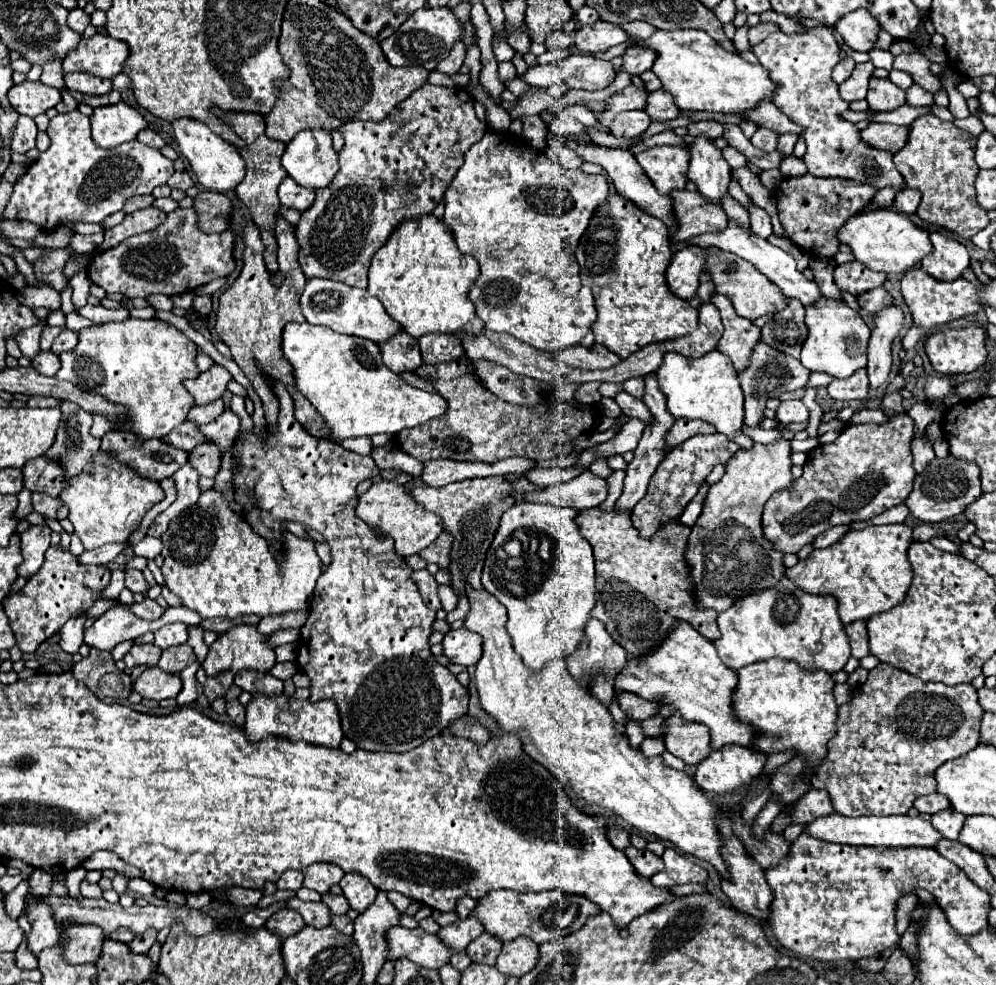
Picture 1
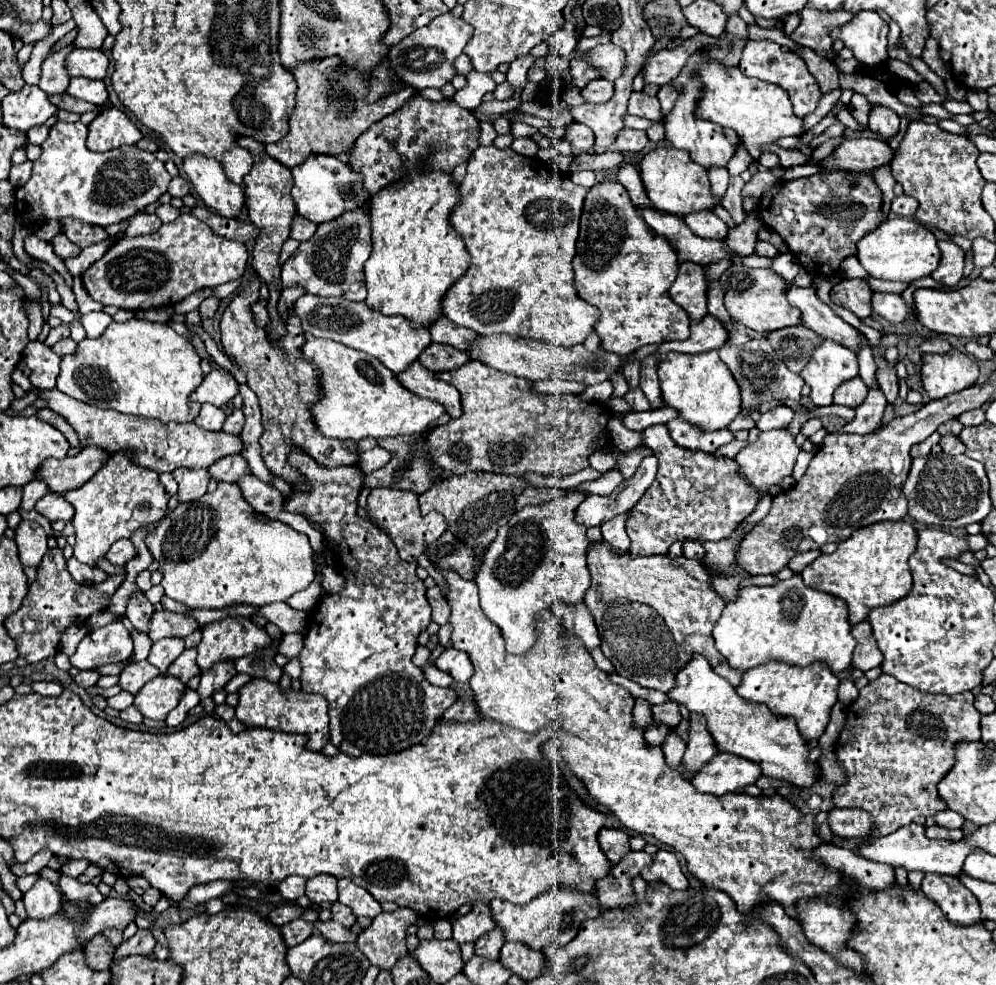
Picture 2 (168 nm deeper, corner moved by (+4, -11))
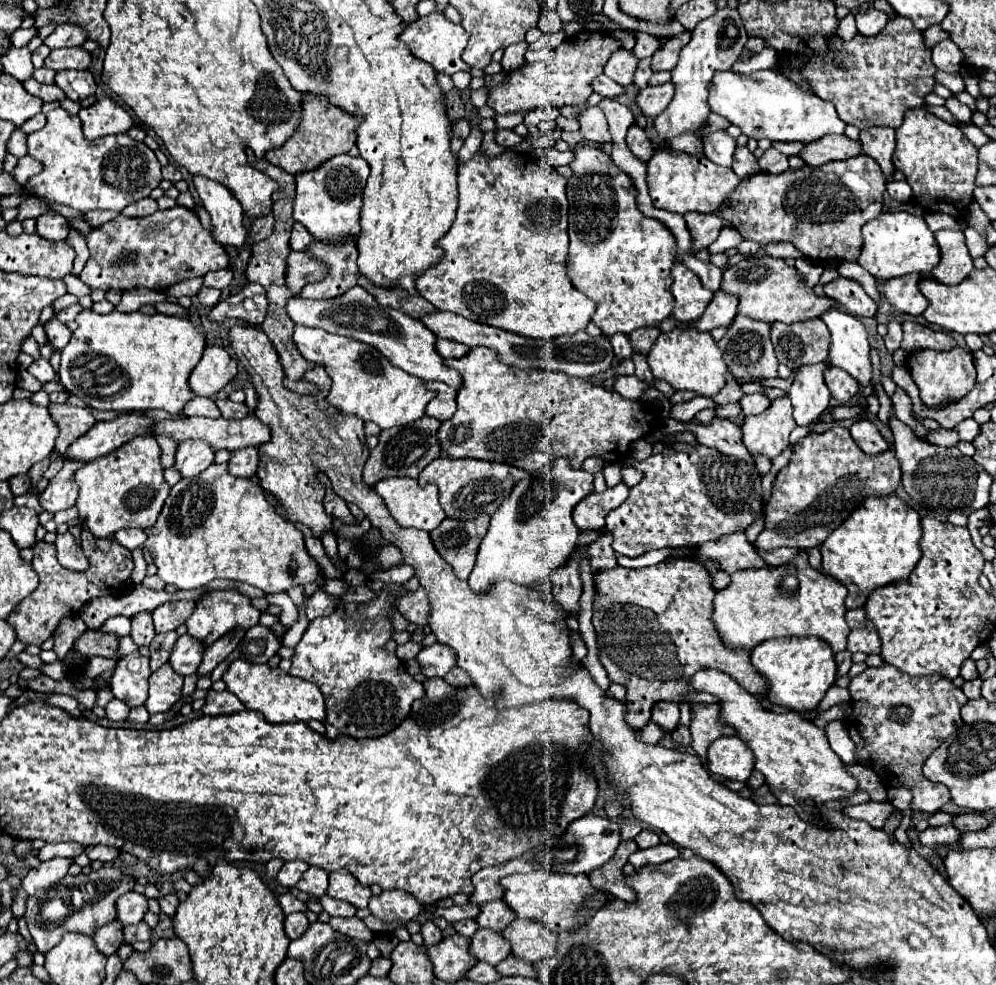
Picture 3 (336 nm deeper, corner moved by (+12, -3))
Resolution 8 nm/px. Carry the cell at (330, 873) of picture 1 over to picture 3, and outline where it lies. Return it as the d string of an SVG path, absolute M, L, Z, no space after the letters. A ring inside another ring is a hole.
M310 866L304 872L304 876L300 878L300 882L296 884L296 888L310 894L310 896L320 898L326 894L326 888L328 888L328 872L324 872L318 866Z

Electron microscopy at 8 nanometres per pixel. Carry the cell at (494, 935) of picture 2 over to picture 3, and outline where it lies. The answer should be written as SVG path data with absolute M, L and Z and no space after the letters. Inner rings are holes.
M490 902L488 906L480 908L480 914L476 918L480 928L490 928L494 932L502 932L508 922L514 920L514 914L504 906L504 902Z

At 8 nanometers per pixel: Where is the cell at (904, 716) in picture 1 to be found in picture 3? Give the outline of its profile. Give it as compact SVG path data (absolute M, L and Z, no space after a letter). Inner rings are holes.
M888 664L866 668L852 678L848 690L850 714L846 714L842 724L856 744L856 762L870 768L888 790L908 788L912 792L910 808L914 812L934 814L942 810L950 800L948 788L930 782L922 774L922 766L940 742L964 726L960 718L960 708L968 702L964 692L946 678L910 676Z

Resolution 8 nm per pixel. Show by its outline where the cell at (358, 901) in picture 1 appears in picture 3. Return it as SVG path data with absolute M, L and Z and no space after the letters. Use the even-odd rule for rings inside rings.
M342 868L330 874L328 896L350 902L356 908L366 908L370 900L370 888L362 886L346 868Z

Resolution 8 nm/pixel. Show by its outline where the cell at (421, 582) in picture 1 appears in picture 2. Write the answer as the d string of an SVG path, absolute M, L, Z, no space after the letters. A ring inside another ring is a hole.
M434 586L434 588L430 588L430 590L426 592L426 598L428 598L430 606L432 606L432 620L434 620L436 624L440 624L440 626L446 624L448 618L450 618L450 606L448 606L442 590L440 590L438 586Z

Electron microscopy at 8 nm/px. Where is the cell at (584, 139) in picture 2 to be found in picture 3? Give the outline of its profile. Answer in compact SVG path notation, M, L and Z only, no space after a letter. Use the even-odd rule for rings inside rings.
M590 106L586 108L580 116L578 116L578 122L580 122L580 134L586 138L586 140L592 140L592 142L612 142L610 134L608 134L608 124L606 124L606 118L604 114L598 110L598 106Z

